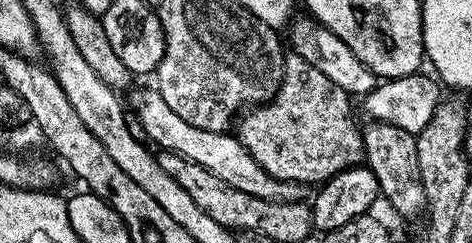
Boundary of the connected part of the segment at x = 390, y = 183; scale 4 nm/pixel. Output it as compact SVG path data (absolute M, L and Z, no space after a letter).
M373 121L364 126L363 149L366 166L378 179L380 196L403 217L413 218L426 206L424 183L418 168L417 145L415 136L407 130L399 129L391 123Z

